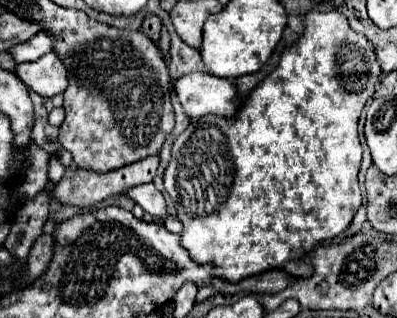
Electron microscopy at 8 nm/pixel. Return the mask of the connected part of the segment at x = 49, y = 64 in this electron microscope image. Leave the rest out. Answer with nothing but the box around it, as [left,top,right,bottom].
[16,51,68,97]

